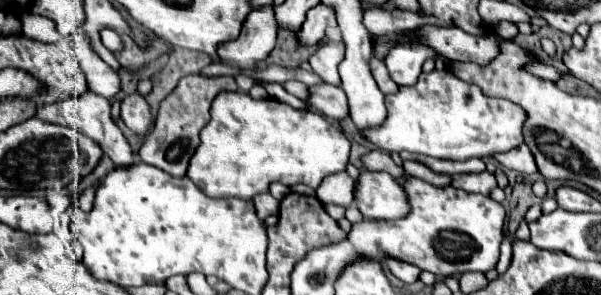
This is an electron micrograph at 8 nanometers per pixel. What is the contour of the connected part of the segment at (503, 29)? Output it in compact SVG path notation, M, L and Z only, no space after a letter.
M505 20L497 25L495 31L503 39L512 39L518 34L517 25Z

